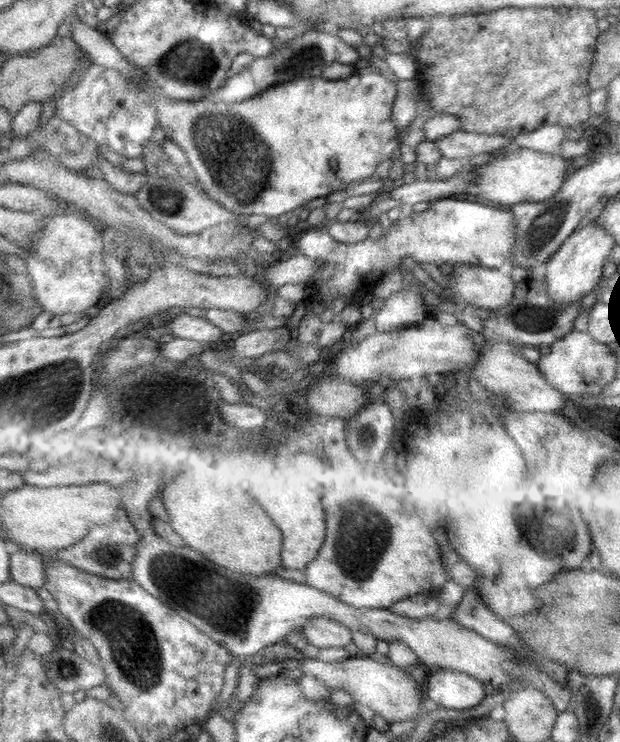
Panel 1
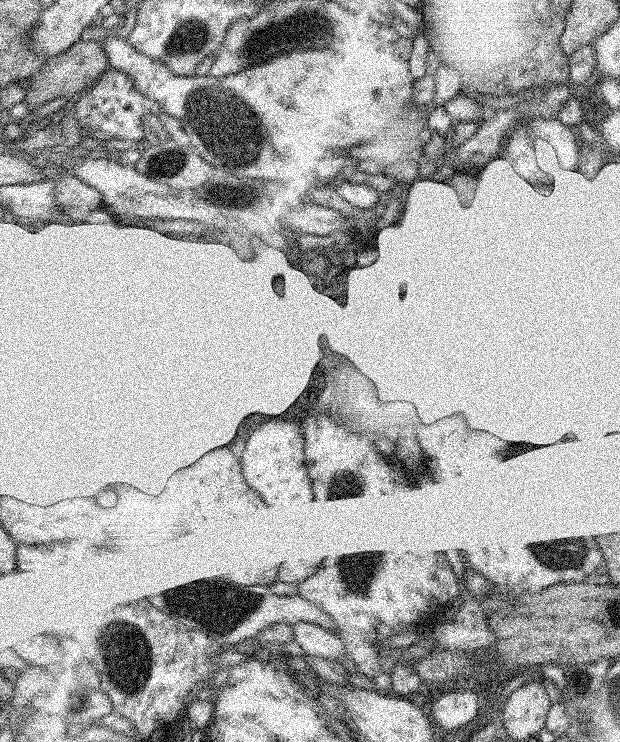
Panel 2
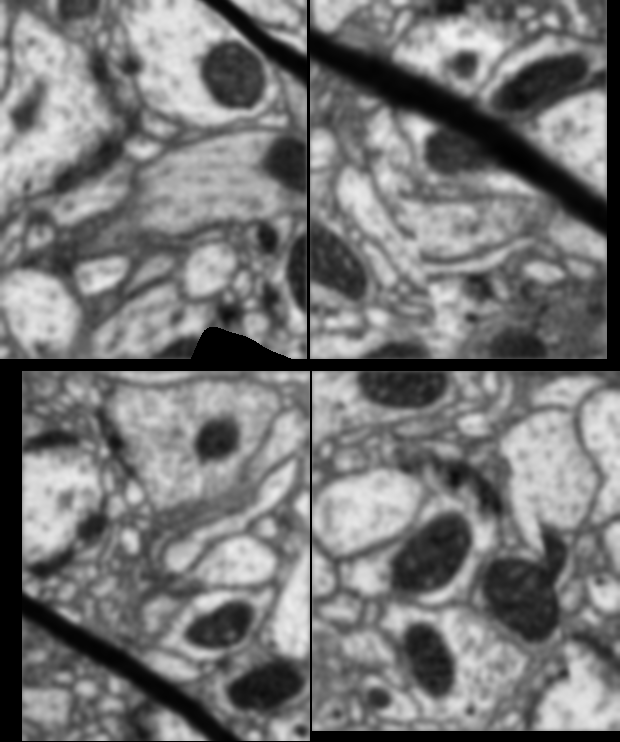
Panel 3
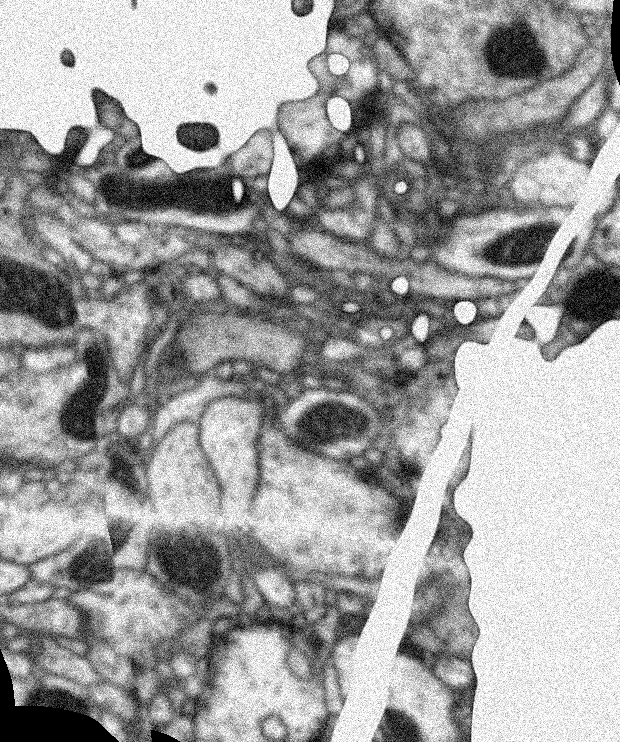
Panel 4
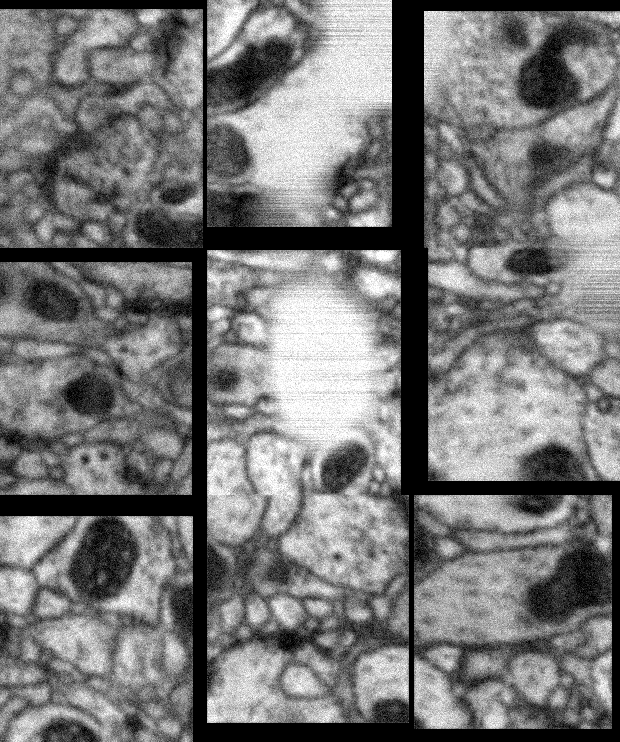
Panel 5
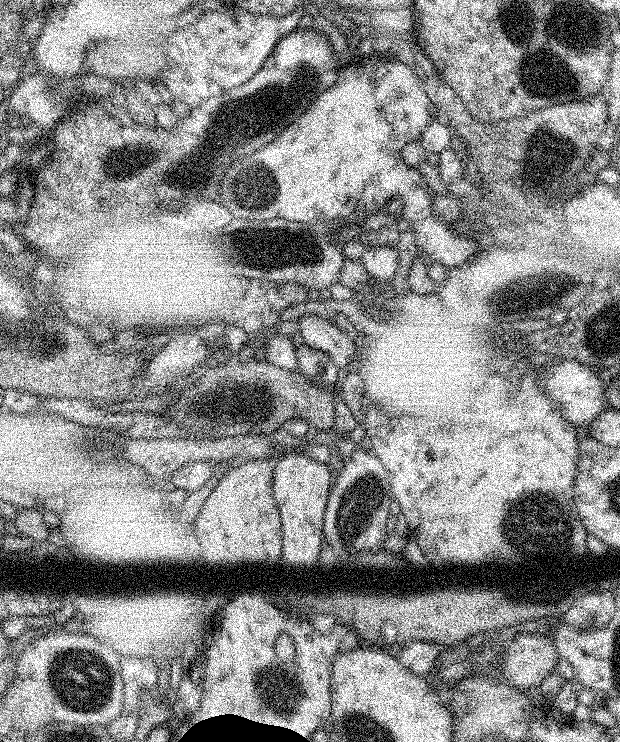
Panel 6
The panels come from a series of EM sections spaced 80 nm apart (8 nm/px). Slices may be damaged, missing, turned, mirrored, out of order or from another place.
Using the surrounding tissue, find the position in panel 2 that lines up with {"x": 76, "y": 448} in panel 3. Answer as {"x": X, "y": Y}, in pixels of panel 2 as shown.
{"x": 387, "y": 33}

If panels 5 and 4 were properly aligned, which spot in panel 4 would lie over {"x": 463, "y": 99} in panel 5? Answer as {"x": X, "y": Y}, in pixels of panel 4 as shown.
{"x": 426, "y": 61}

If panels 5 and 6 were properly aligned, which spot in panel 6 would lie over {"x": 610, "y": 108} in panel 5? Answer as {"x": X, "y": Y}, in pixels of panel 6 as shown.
{"x": 603, "y": 99}

